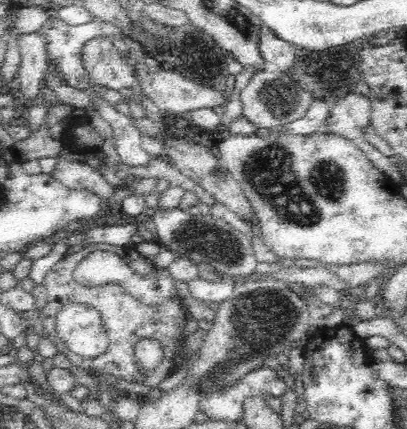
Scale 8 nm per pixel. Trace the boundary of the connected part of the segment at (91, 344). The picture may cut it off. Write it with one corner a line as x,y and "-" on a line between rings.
81,303
60,305
54,326
62,344
80,357
95,358
108,349
109,339
101,313
86,309

